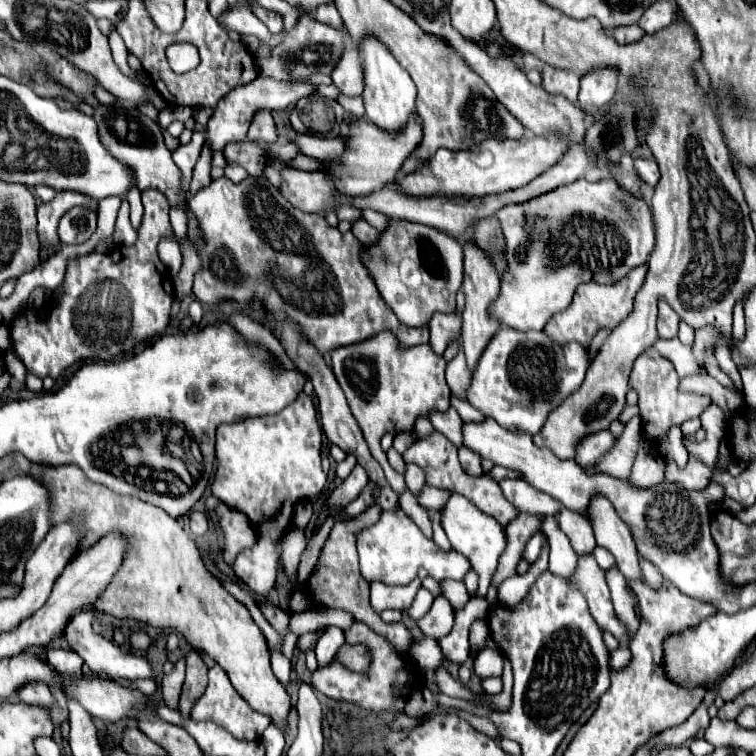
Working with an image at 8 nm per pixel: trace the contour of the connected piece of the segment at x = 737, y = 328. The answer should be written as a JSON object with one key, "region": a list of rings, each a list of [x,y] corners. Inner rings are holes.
{"region":[[[744,299],[738,301],[738,305],[733,309],[733,324],[732,324],[732,337],[735,342],[741,341],[745,337],[746,326],[743,310]]]}

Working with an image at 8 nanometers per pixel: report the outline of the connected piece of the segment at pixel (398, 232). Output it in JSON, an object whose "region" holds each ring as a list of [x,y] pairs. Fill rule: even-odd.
{"region":[[[390,219],[388,227],[380,231],[378,241],[362,247],[360,257],[362,265],[366,265],[370,277],[378,285],[382,299],[404,325],[424,327],[436,311],[456,311],[456,293],[464,279],[464,251],[448,233],[406,219]]]}

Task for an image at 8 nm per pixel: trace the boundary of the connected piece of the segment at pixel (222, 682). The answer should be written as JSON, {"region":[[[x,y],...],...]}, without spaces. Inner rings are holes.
{"region":[[[214,665],[208,673],[208,687],[206,691],[196,699],[190,715],[196,719],[196,721],[204,721],[204,719],[214,719],[218,721],[220,725],[226,725],[226,729],[230,729],[230,733],[236,733],[238,739],[260,739],[262,737],[262,731],[270,725],[270,719],[252,711],[250,705],[238,695],[238,691],[232,687],[226,671],[222,671],[220,665]]]}

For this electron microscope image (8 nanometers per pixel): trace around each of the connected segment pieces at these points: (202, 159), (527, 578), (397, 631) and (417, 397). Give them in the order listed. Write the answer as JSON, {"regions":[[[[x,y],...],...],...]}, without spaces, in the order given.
{"regions":[[[[206,141],[202,151],[200,151],[200,157],[196,161],[196,167],[192,171],[192,181],[190,181],[190,193],[196,193],[198,189],[202,189],[202,185],[210,185],[210,169],[212,169],[212,147],[210,143]]],[[[546,545],[546,549],[542,549],[542,553],[534,561],[534,565],[524,575],[510,577],[510,579],[502,581],[502,585],[498,587],[498,599],[504,605],[510,605],[510,607],[516,605],[516,603],[520,603],[526,597],[526,593],[532,587],[532,583],[536,581],[538,573],[542,573],[546,569],[548,569],[548,545]]],[[[378,503],[370,505],[364,513],[352,517],[350,521],[344,521],[344,523],[336,523],[328,535],[328,541],[322,549],[322,563],[318,567],[318,571],[312,575],[310,579],[310,589],[312,589],[312,599],[316,599],[318,605],[324,605],[324,607],[334,607],[334,609],[346,609],[350,611],[356,621],[362,621],[366,623],[370,629],[374,629],[376,633],[384,635],[388,639],[388,643],[398,651],[398,653],[404,653],[410,649],[412,645],[412,637],[408,633],[408,629],[404,627],[402,621],[396,621],[396,623],[386,623],[380,619],[380,615],[370,607],[370,601],[368,601],[368,591],[370,591],[370,585],[366,583],[366,579],[362,579],[360,575],[360,569],[358,569],[358,551],[356,551],[356,535],[374,525],[380,517],[382,509]]],[[[380,331],[360,343],[334,349],[332,369],[374,459],[384,469],[386,481],[398,495],[402,495],[406,491],[404,475],[396,473],[386,461],[386,453],[380,449],[380,437],[384,433],[412,431],[418,417],[428,417],[432,411],[446,411],[450,407],[450,389],[444,379],[444,357],[436,355],[428,343],[402,347],[392,331]]]]}

